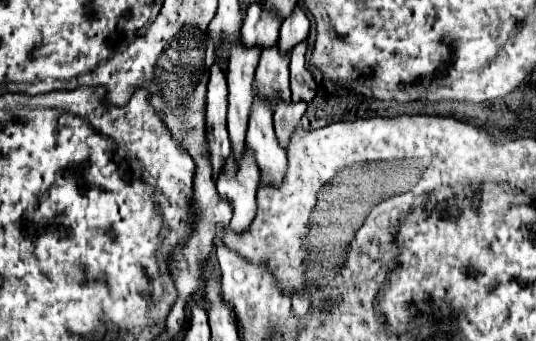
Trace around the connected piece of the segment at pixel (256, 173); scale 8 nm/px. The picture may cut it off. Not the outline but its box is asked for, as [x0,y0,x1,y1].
[216,147,260,231]

